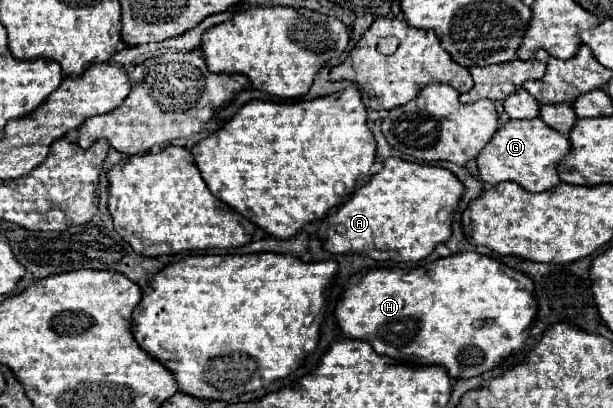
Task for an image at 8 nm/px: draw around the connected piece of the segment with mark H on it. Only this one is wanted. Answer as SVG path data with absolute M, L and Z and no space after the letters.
M474 251L456 253L436 259L416 269L364 269L358 271L346 285L346 291L336 305L336 319L342 333L350 339L360 339L372 345L380 355L418 365L444 365L454 379L478 377L486 371L498 369L526 345L530 325L538 313L534 281L522 271L478 255Z

